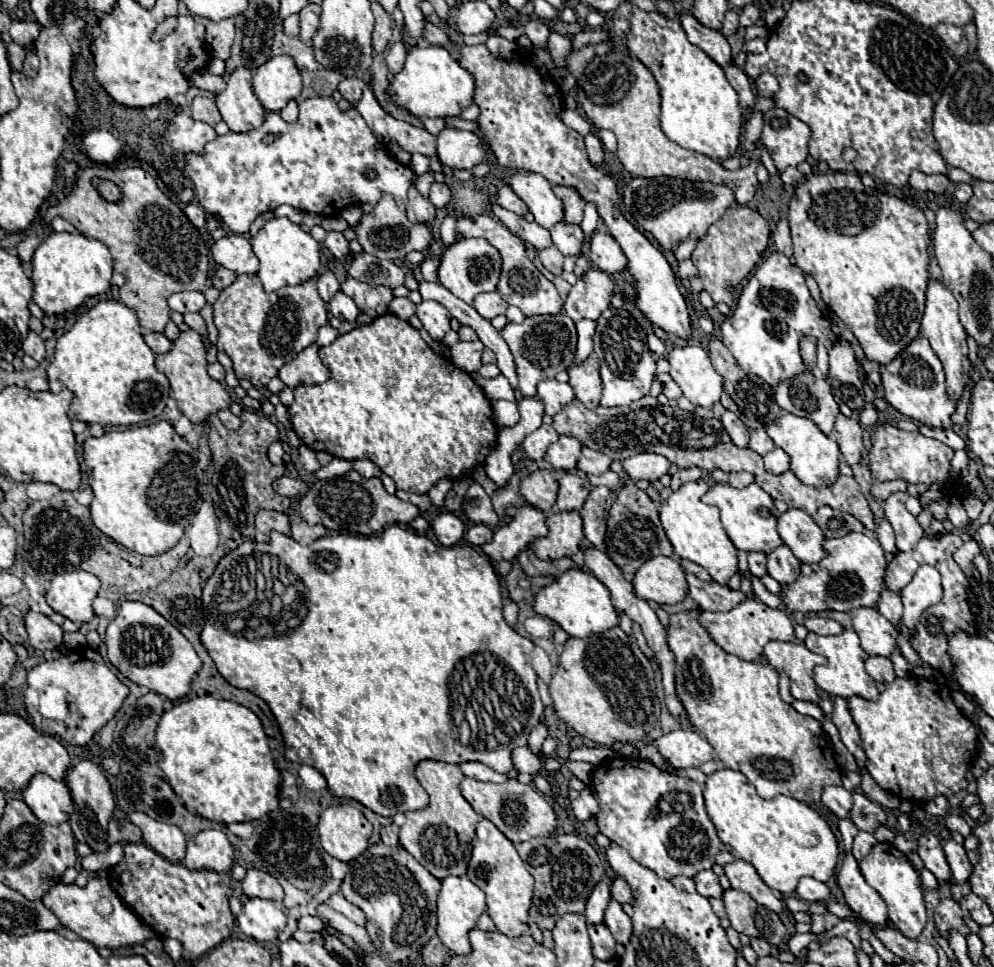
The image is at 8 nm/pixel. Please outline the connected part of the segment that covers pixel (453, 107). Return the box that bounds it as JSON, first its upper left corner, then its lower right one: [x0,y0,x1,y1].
[388,45,474,117]

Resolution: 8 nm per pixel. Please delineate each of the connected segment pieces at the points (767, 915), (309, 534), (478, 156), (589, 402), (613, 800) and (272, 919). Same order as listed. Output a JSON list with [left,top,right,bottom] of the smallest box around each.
[[722,889,786,945],[290,515,328,545],[438,127,486,169],[568,355,602,409],[592,757,722,877],[238,899,286,943]]

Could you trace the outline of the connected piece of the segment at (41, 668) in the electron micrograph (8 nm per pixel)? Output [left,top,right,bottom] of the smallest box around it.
[26,647,128,745]

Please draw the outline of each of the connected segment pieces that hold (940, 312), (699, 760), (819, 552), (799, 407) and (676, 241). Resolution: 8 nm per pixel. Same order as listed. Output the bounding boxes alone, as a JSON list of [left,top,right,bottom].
[[920,281,972,403],[654,729,714,769],[778,509,826,563],[776,371,840,435],[624,177,734,251]]

